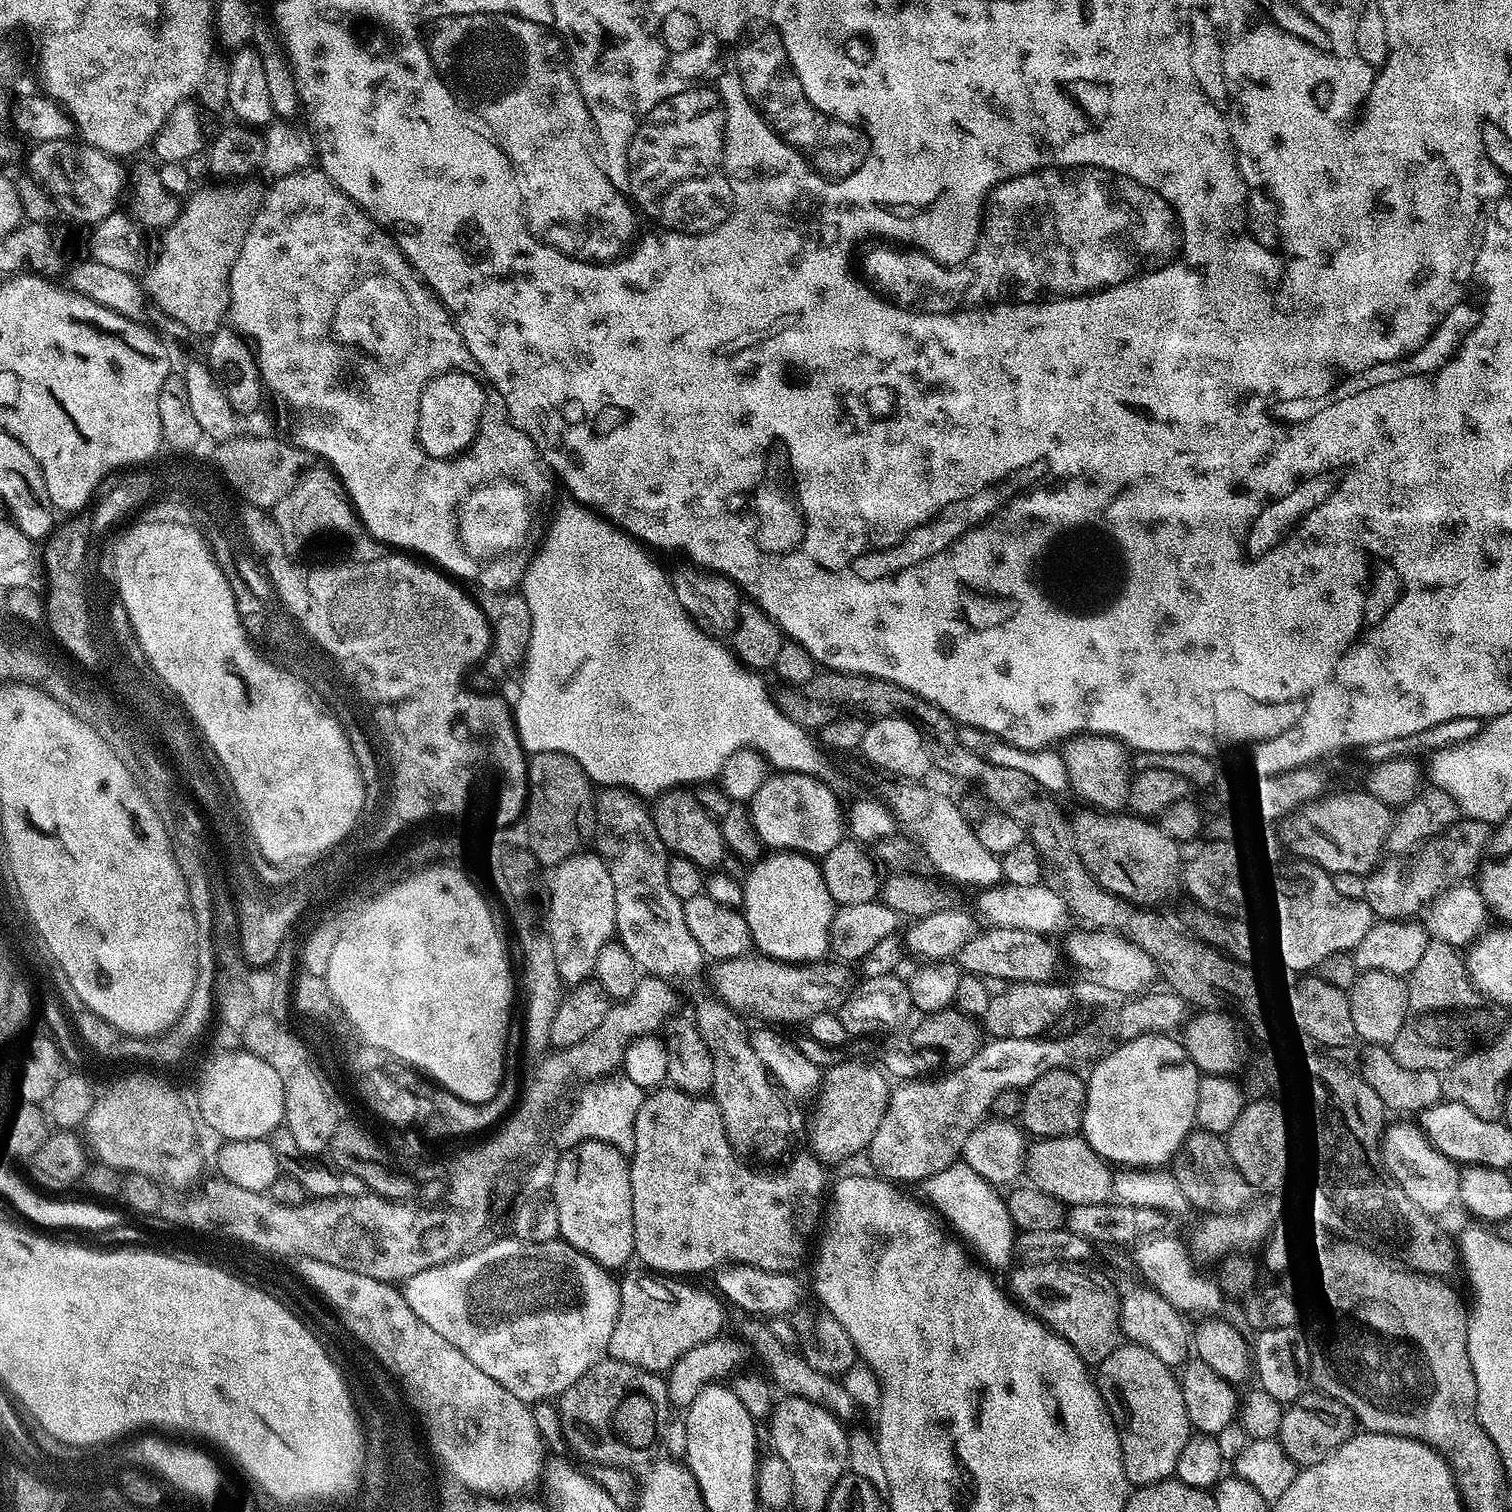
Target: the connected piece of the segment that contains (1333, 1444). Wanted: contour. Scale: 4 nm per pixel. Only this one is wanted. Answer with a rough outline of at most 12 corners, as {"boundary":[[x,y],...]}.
{"boundary":[[1332,1396],[1285,1407],[1278,1437],[1300,1468],[1322,1462],[1358,1432]]}

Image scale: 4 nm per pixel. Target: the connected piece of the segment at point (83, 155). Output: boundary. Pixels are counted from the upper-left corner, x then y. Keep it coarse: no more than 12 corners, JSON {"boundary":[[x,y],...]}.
{"boundary":[[37,143],[27,175],[91,226],[117,211],[126,168],[97,148]]}

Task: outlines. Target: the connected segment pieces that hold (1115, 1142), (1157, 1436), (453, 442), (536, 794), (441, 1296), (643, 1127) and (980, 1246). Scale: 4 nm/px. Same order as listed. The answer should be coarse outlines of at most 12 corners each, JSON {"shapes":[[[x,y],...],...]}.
{"shapes":[[[1152,1040],[1091,1065],[1079,1131],[1112,1166],[1159,1169],[1184,1104]],[[1121,1343],[1095,1369],[1129,1485],[1194,1435],[1177,1373]],[[469,372],[424,388],[416,439],[425,455],[468,450],[486,400]],[[566,754],[528,760],[530,851],[542,866],[598,836],[597,789]],[[507,1239],[404,1301],[532,1406],[605,1359],[620,1285]],[[715,1100],[634,1118],[635,1259],[795,1273],[825,1199],[804,1150],[755,1176]],[[953,1166],[923,1199],[989,1269],[1013,1261],[1014,1229],[993,1185]]]}

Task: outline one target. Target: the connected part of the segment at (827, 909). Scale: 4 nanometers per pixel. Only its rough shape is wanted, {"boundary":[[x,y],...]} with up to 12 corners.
{"boundary":[[772,850],[742,880],[753,945],[823,961],[837,905],[821,865]]}

